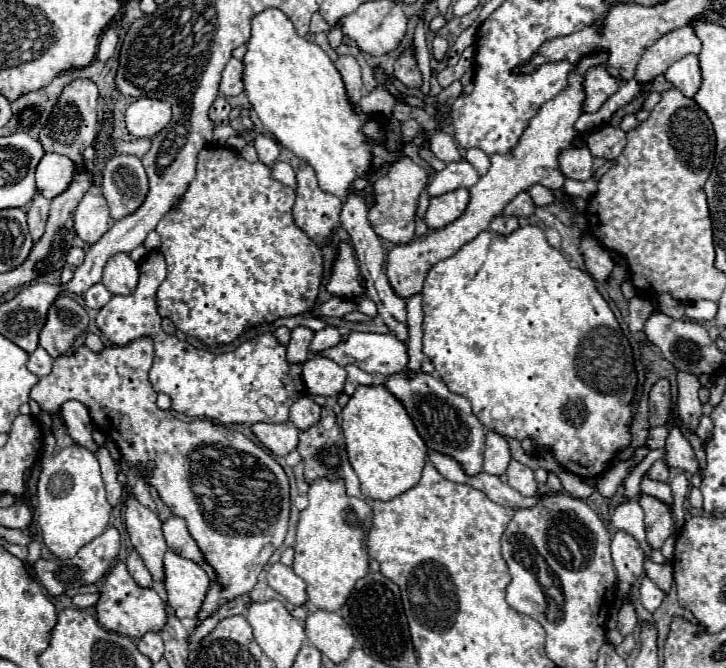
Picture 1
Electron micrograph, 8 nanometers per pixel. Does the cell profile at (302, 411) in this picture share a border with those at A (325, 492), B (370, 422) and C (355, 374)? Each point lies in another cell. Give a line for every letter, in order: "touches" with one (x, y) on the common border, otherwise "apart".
A: apart
B: apart
C: apart

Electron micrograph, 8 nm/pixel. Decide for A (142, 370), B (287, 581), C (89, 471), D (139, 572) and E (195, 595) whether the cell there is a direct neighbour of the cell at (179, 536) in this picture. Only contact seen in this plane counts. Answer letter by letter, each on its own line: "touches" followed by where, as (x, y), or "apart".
A: touches (197, 545)
B: apart
C: apart
D: apart
E: touches (191, 559)

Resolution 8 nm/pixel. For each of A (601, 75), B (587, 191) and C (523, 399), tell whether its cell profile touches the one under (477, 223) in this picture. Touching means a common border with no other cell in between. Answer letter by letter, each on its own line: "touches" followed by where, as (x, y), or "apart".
A: touches (582, 84)
B: touches (565, 191)
C: touches (449, 257)

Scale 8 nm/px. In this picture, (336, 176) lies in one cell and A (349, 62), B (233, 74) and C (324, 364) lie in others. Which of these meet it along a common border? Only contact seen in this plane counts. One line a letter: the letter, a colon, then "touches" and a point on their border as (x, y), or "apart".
A: touches (345, 90)
B: touches (241, 75)
C: apart

